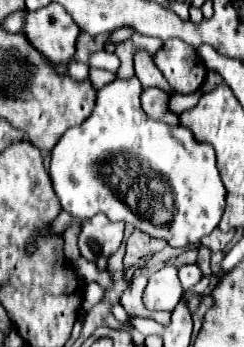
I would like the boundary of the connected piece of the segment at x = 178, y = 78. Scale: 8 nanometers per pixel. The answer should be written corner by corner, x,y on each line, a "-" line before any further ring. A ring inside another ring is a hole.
169,39
153,55
157,67
177,93
193,93
201,89
207,67
197,51
181,39

